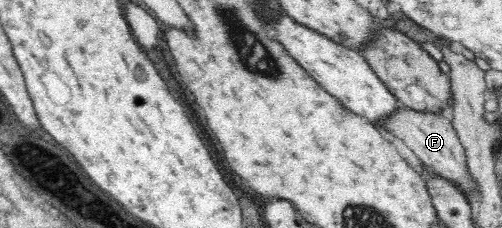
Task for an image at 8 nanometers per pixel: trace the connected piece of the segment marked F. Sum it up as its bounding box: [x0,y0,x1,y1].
[386,108,480,202]

